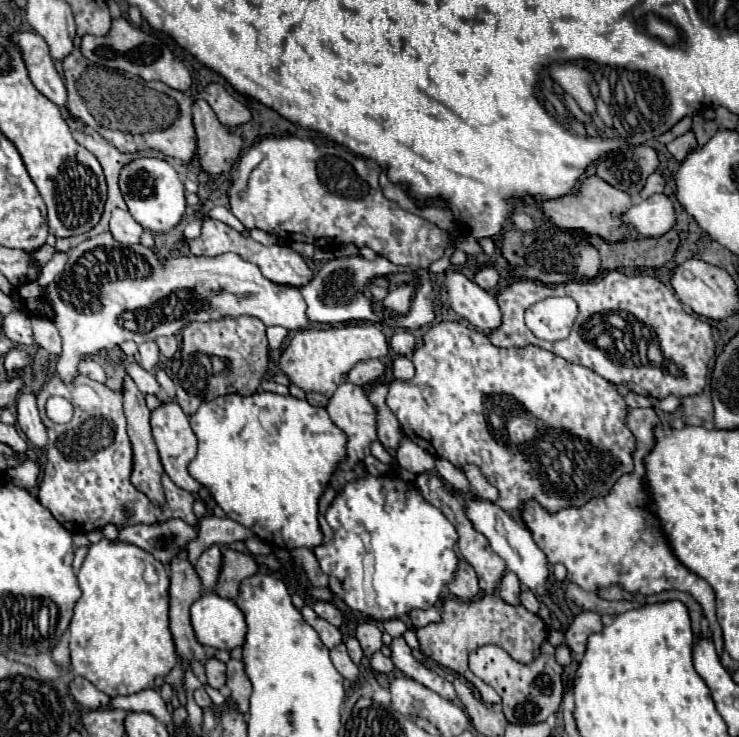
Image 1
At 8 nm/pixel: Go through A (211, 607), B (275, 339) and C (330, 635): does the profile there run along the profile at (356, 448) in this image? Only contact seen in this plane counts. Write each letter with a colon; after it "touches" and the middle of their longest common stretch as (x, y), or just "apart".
A: apart
B: apart
C: apart

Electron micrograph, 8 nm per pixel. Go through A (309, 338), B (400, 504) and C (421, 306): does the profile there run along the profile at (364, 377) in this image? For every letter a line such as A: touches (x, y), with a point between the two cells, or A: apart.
A: touches (362, 360)
B: apart
C: apart

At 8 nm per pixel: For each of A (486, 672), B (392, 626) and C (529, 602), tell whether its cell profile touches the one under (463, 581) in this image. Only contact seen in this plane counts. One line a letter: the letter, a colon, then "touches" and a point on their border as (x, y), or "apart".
A: apart
B: apart
C: apart

